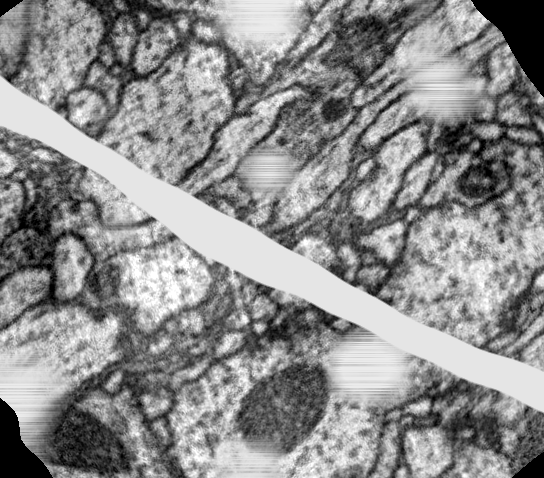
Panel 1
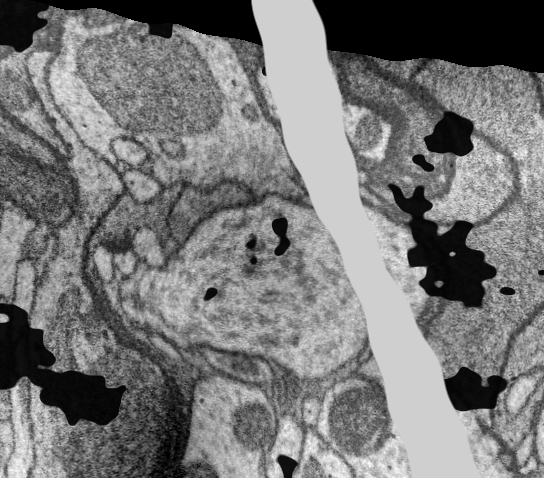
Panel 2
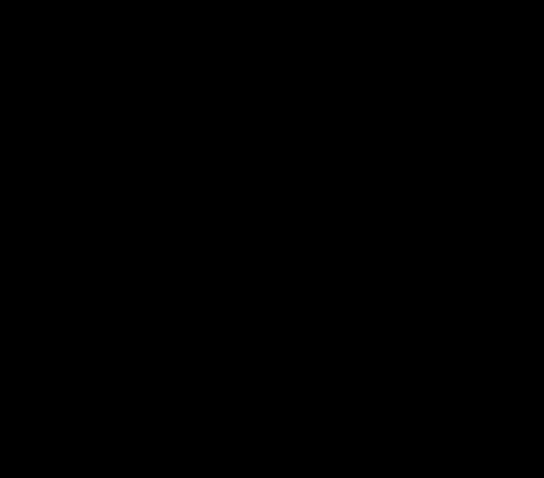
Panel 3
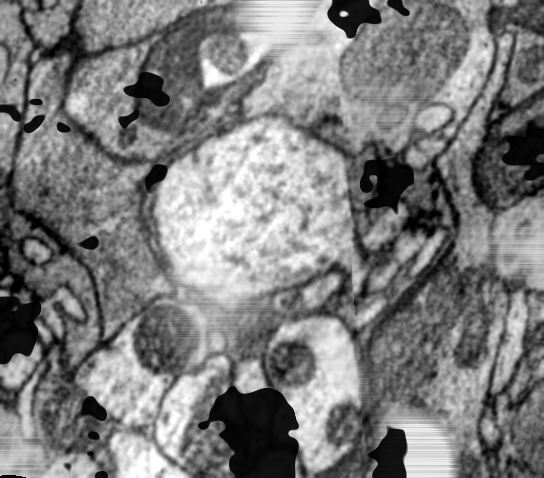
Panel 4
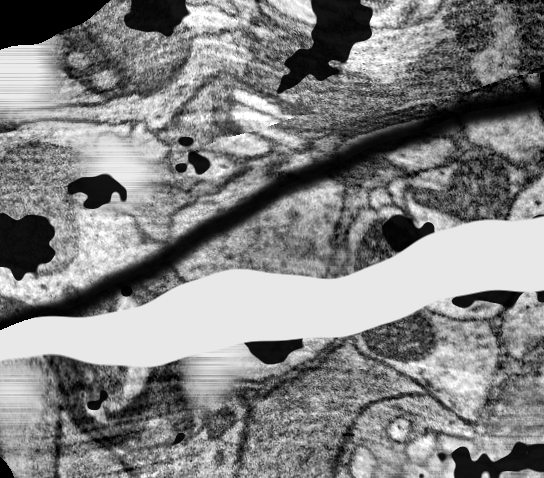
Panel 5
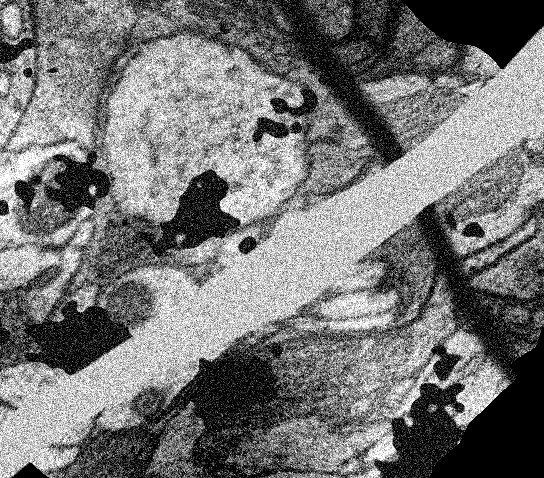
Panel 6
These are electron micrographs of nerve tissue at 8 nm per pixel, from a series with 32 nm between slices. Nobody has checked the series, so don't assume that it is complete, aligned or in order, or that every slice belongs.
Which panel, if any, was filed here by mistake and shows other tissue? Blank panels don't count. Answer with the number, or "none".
1

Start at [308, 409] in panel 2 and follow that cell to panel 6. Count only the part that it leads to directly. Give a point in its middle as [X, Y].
[84, 234]

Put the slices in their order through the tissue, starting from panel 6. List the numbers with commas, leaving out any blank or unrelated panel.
6, 5, 4, 2

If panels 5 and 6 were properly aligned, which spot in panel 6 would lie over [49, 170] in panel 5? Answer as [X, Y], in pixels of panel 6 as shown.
[468, 188]

